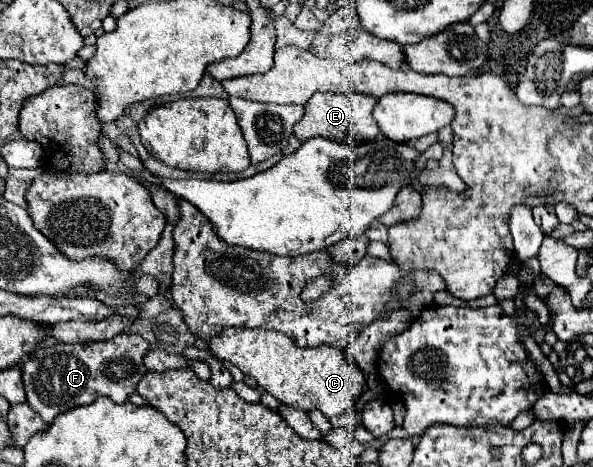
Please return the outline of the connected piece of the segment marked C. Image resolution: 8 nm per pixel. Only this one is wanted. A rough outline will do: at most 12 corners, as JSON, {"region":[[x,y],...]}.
{"region":[[226,327],[208,345],[280,403],[328,419],[362,395],[338,347]]}

